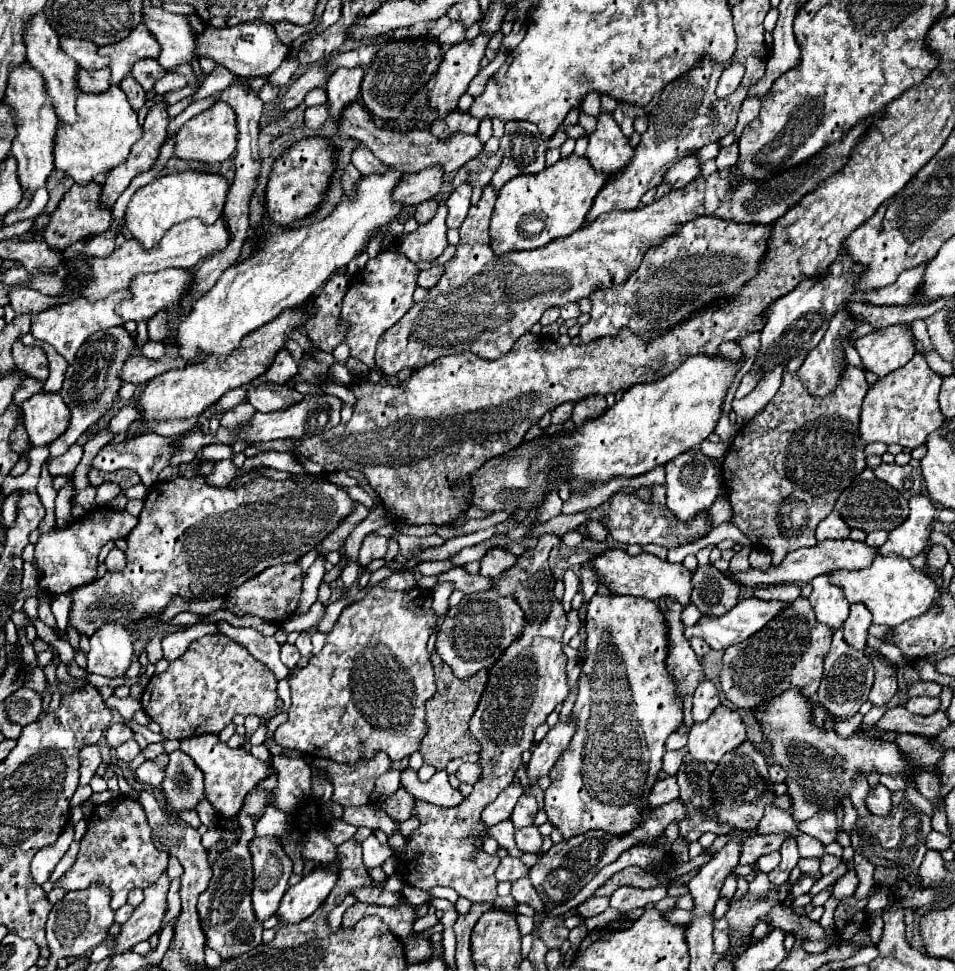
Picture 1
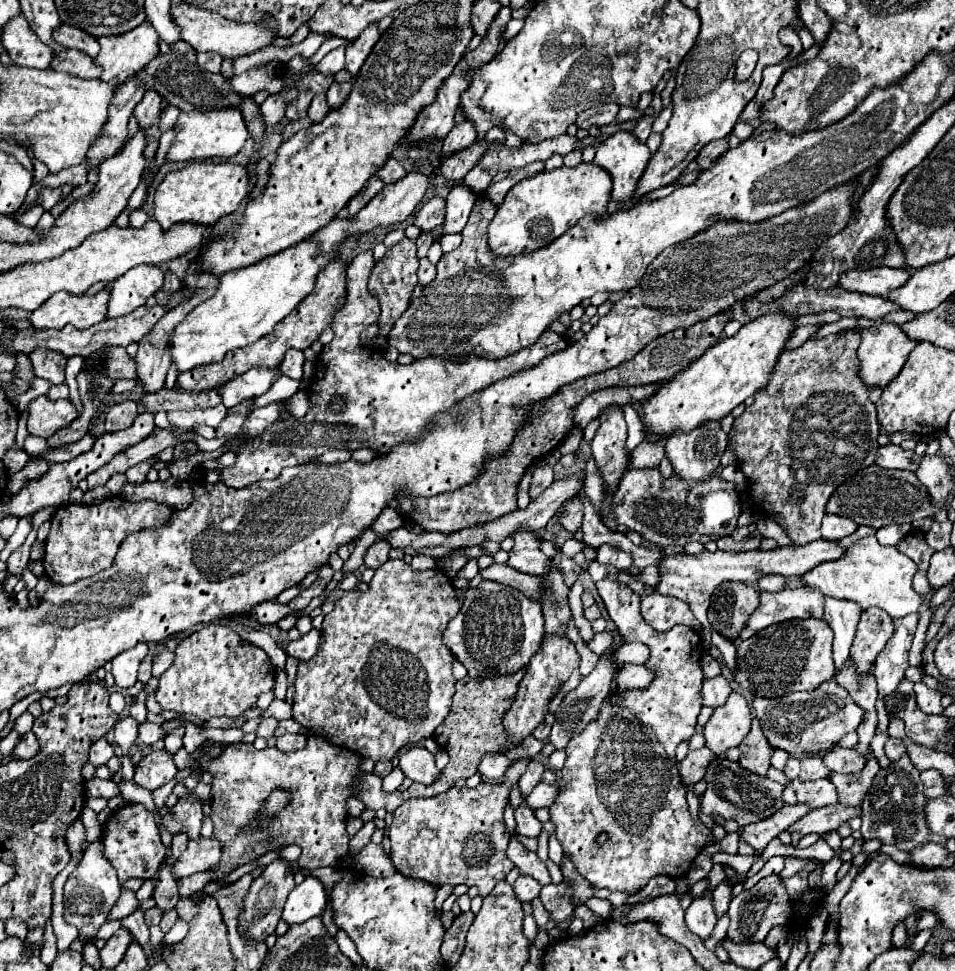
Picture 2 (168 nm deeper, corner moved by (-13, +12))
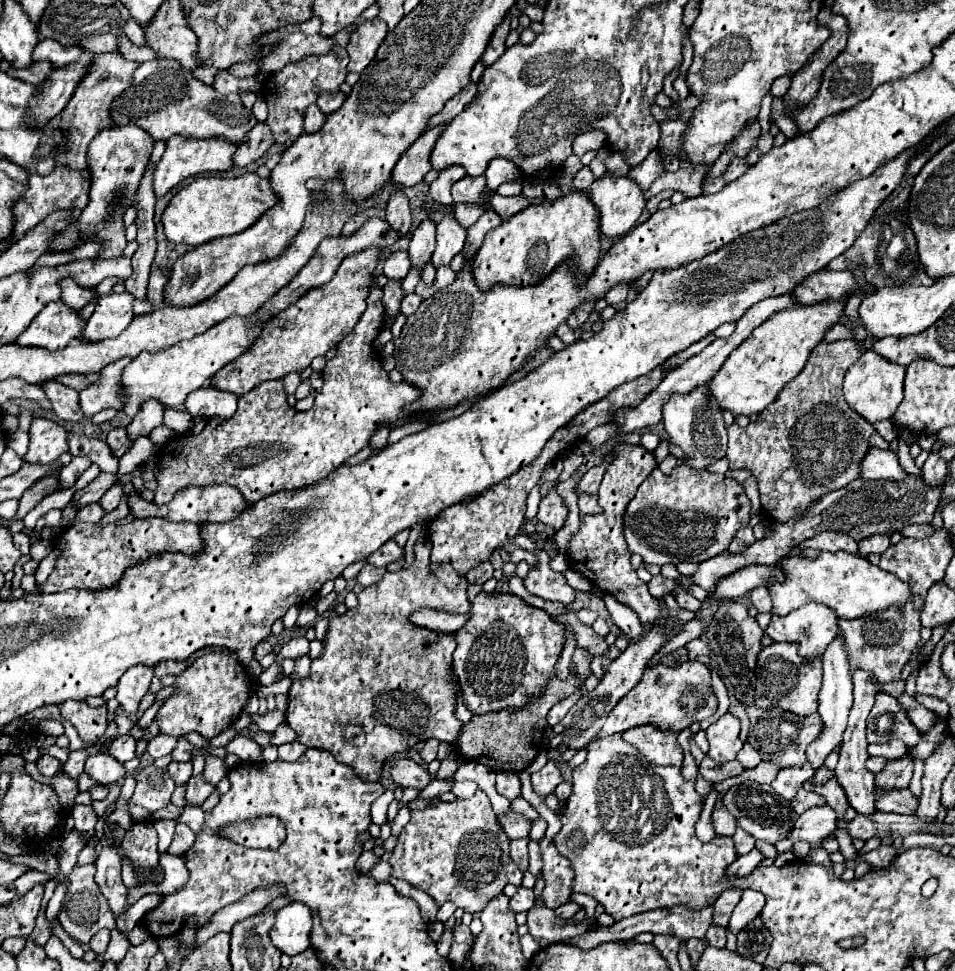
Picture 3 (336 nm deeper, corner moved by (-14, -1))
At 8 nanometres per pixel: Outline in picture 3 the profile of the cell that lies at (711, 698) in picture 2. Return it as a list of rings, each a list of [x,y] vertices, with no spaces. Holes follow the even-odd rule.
[[[687,660],[679,666],[657,664],[653,668],[647,668],[643,672],[641,682],[617,702],[617,706],[607,714],[607,720],[597,736],[625,732],[627,728],[649,724],[649,722],[659,728],[673,728],[673,730],[681,728],[683,730],[691,722],[701,722],[705,718],[713,716],[715,710],[717,710],[717,700],[711,690],[711,674],[709,674],[707,666],[703,666],[701,662],[695,662],[695,660]],[[687,694],[695,694],[697,698],[701,698],[703,706],[695,708],[693,712],[687,712],[687,708],[681,704],[681,696],[687,696]]]

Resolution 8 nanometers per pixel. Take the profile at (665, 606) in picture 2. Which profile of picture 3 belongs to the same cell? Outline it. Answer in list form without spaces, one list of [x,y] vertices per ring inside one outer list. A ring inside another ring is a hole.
[[[623,442],[615,444],[613,450],[609,452],[609,456],[611,456],[611,464],[607,466],[607,472],[605,472],[603,482],[597,492],[599,506],[603,510],[595,516],[581,518],[581,530],[573,536],[567,558],[569,558],[571,570],[583,574],[597,588],[615,596],[625,606],[633,608],[639,614],[639,620],[643,622],[645,630],[649,630],[655,624],[663,624],[663,620],[667,620],[667,616],[663,612],[661,602],[649,594],[647,584],[637,578],[635,568],[629,562],[631,552],[627,550],[627,542],[623,538],[623,512],[625,512],[627,504],[631,502],[631,498],[635,496],[639,484],[655,468],[655,458],[643,446],[633,446],[633,444],[623,444]]]

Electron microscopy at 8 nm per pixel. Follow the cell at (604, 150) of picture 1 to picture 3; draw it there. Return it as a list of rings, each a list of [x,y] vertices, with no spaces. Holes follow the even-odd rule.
[[[611,172],[597,178],[589,192],[601,212],[599,230],[609,238],[627,234],[647,204],[641,186],[633,178],[615,176]]]

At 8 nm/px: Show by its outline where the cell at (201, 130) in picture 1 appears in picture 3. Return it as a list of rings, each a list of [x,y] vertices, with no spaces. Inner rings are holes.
[[[171,136],[167,140],[167,150],[163,154],[163,160],[159,160],[155,168],[155,196],[161,198],[165,192],[169,192],[173,186],[177,186],[183,178],[201,174],[201,172],[225,172],[233,168],[233,154],[237,150],[237,144],[227,144],[225,140],[197,140],[187,136]]]

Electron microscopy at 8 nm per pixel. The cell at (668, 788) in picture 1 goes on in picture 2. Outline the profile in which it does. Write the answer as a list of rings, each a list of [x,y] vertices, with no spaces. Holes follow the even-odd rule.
[[[702,747],[698,751],[690,751],[686,755],[684,761],[680,761],[680,777],[686,785],[690,783],[698,783],[704,775],[706,775],[706,769],[712,761],[716,761],[718,755],[712,753],[708,747]]]

